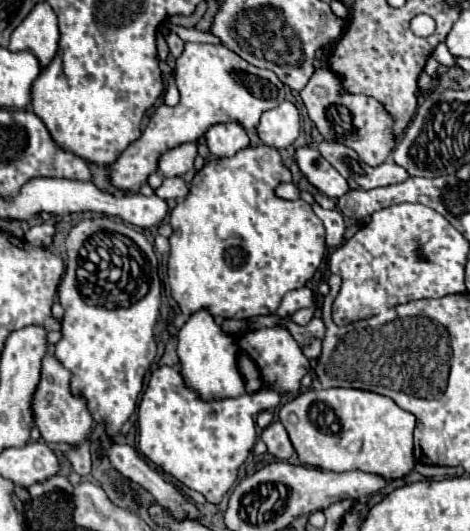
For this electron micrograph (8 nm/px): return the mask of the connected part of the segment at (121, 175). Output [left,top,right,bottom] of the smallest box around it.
[106,43,286,193]

